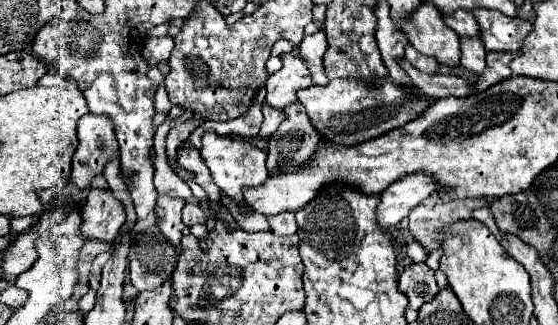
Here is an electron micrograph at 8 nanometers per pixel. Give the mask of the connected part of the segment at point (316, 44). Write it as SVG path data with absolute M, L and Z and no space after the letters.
M317 31L313 35L307 35L299 45L299 55L305 61L307 69L311 71L313 83L329 83L329 79L323 73L323 53L327 49L325 31Z

